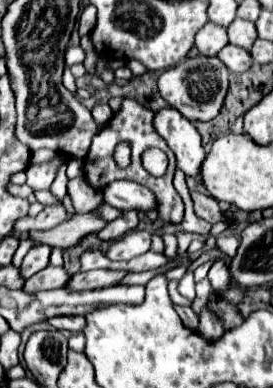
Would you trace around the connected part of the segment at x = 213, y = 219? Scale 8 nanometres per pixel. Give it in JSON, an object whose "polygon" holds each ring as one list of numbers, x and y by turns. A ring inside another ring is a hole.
{"polygon":[[197,191,191,192,191,198,193,200,195,214,199,218,203,218,203,220,209,222,209,224,227,222,231,226,235,222,235,220,229,220,229,218,223,216,223,212,221,212,221,208,215,198,211,198,211,196]]}

